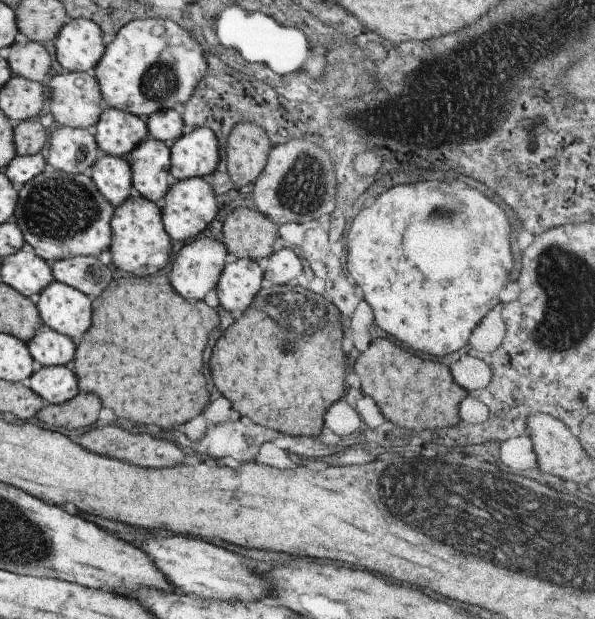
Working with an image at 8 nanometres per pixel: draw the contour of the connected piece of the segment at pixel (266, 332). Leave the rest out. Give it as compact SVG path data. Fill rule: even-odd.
M289 284L263 286L252 299L250 307L242 313L242 319L226 331L226 335L234 335L234 339L222 335L212 353L210 367L218 391L232 401L234 409L242 417L246 415L254 423L278 431L286 429L284 433L294 437L321 436L324 430L322 417L328 407L343 398L344 379L349 371L347 355L342 353L342 319L338 319L338 311L331 301L326 301L322 295L312 293L308 288ZM250 311L252 321L246 317ZM292 367L302 367L298 373L308 367L302 375L302 383ZM264 377L268 377L268 401L264 401Z

